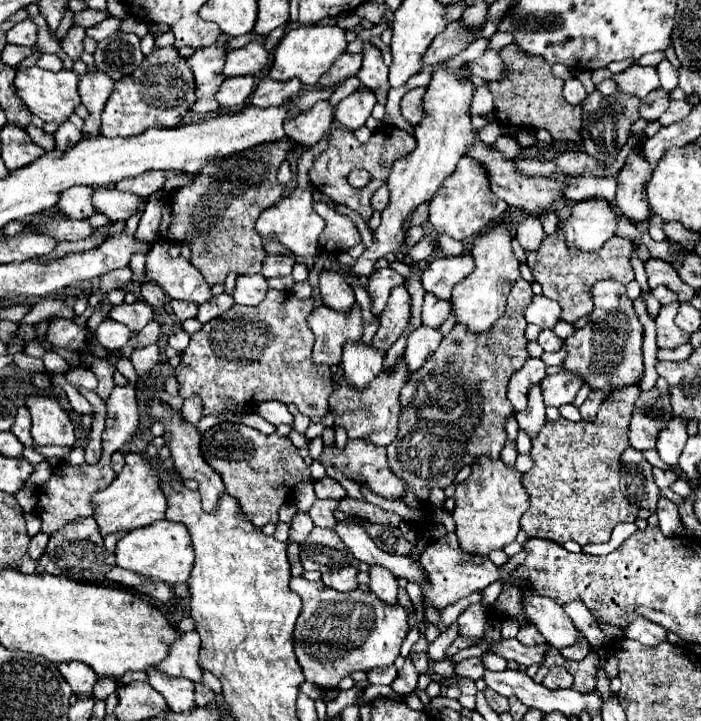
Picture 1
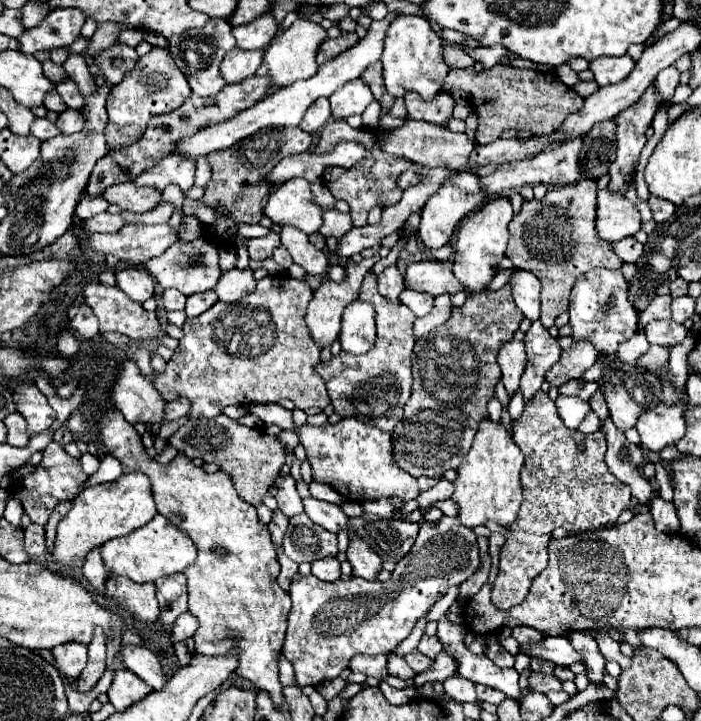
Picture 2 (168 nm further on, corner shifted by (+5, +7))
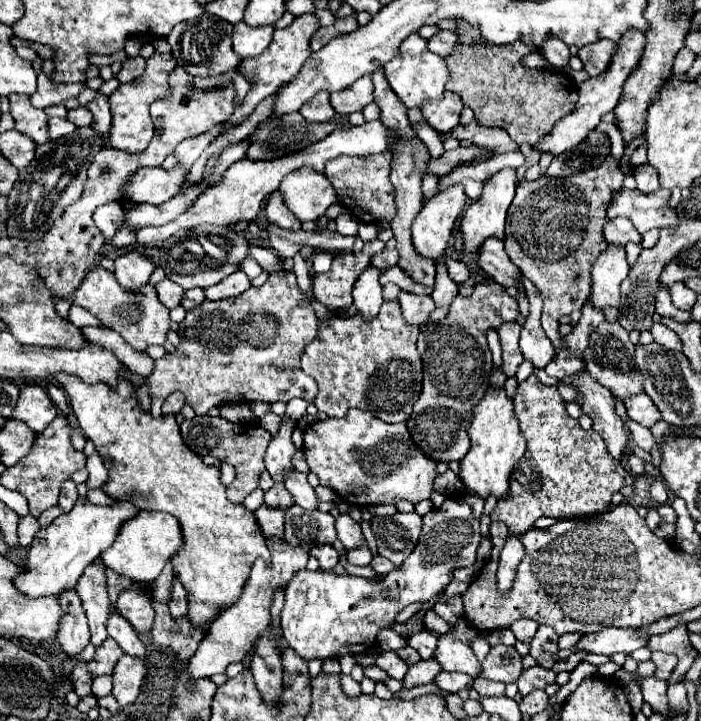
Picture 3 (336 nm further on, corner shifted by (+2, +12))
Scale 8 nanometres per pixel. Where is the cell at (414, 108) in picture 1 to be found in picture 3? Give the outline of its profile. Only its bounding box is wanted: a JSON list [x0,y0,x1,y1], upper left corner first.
[421,92,463,132]

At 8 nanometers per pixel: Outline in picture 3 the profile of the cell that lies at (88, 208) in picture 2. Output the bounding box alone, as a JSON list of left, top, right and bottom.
[93,202,125,242]

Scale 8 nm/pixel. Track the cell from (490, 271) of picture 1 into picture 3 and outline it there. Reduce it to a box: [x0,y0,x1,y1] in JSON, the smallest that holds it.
[461,168,517,262]

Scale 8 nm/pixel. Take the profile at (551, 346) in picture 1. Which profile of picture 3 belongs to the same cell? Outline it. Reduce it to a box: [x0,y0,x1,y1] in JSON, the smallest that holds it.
[521,276,555,368]

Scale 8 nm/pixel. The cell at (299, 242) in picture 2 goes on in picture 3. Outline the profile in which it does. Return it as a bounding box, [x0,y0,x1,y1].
[265,190,301,230]

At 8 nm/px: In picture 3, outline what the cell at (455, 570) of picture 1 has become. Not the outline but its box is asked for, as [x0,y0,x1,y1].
[281,496,479,660]

